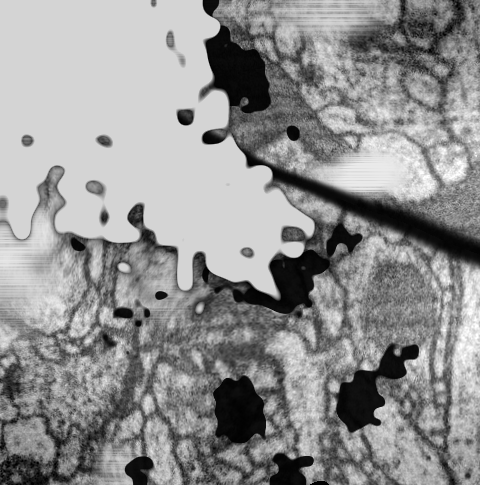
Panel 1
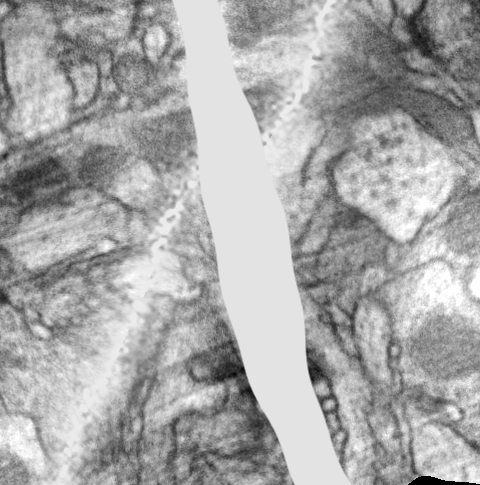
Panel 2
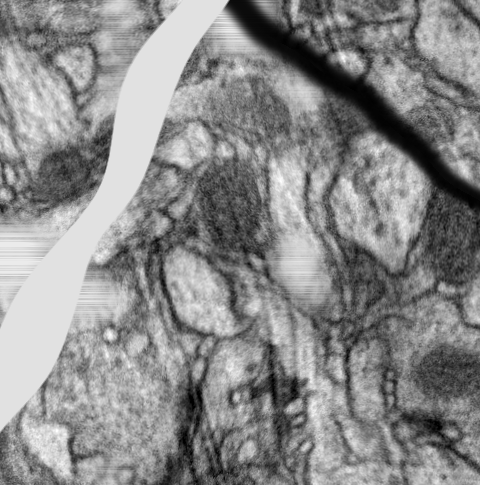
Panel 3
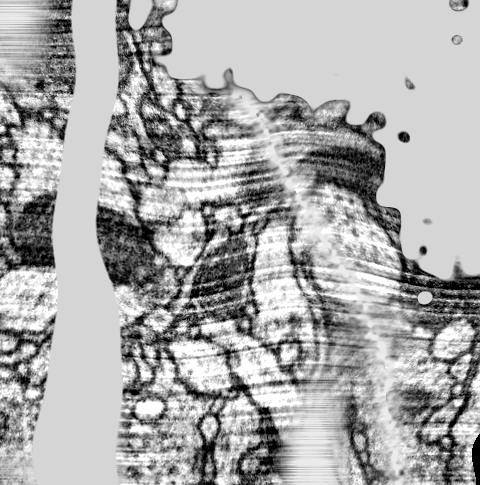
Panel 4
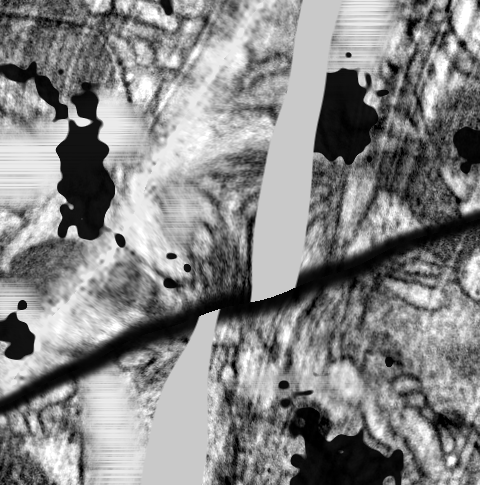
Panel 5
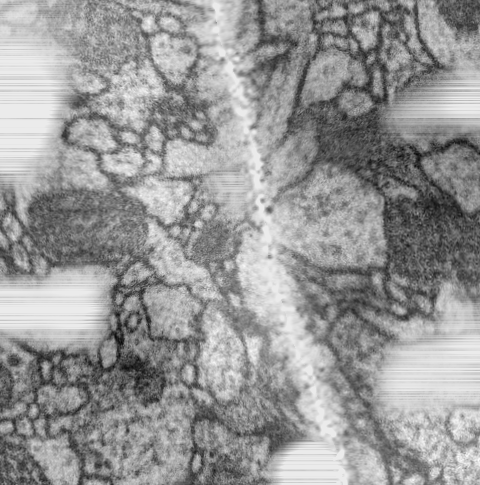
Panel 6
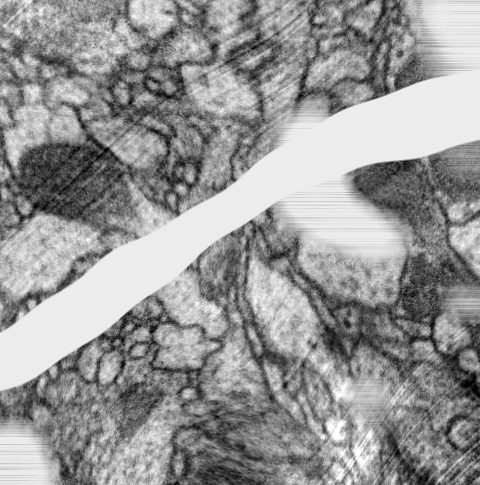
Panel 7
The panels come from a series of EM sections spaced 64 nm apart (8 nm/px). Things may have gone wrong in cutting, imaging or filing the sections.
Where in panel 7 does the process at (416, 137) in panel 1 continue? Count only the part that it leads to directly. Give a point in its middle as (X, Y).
(463, 155)

